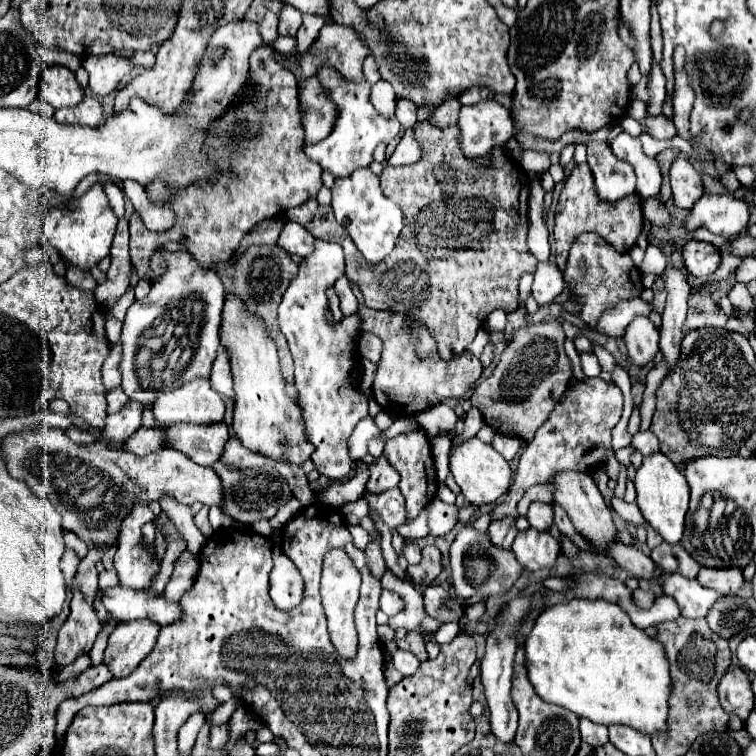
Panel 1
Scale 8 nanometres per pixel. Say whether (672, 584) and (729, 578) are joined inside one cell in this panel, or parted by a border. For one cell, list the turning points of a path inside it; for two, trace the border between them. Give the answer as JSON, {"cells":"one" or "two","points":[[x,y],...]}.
{"cells":"two","points":[[696,579],[701,585],[703,585],[703,587],[710,587],[716,589],[719,593],[721,593],[722,596],[724,596]]}

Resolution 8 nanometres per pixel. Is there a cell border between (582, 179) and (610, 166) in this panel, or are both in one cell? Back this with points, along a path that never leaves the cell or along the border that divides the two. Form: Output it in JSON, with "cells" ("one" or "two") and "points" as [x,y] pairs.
{"cells":"two","points":[[593,175],[594,192],[597,194],[598,200],[604,201],[606,204],[617,204],[621,199],[636,194]]}

